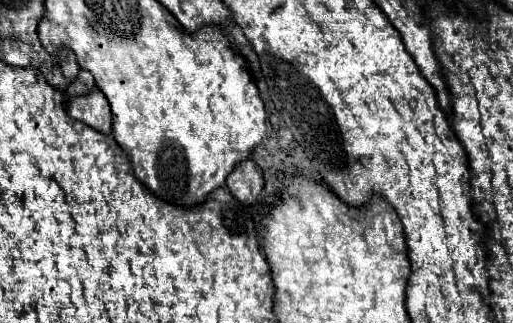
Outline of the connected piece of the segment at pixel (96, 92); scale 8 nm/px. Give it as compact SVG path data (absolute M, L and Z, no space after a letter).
M93 88L85 96L73 96L69 100L67 112L71 118L85 122L87 126L111 134L111 108L105 94L99 88Z

